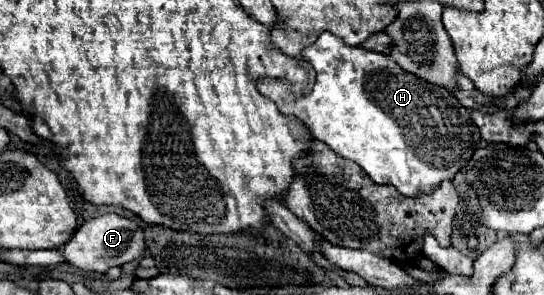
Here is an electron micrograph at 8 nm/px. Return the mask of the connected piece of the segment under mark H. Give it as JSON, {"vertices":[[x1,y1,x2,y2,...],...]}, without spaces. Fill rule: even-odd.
{"vertices":[[324,32,318,38,320,44,312,44,302,51,302,59,308,61,316,72,316,84,310,94,294,98,290,84,276,78,260,78,258,90,270,98,284,116,300,118,312,132,312,136,328,144,336,154,354,160,360,168,378,184,392,184,402,196,418,196,434,192,444,180,452,180,456,172,470,160,480,142,480,130,472,122,468,108,464,108,456,96,446,88,434,86,414,74,402,70,392,58,366,50,362,46,348,46,338,36]]}

